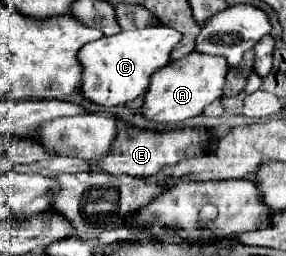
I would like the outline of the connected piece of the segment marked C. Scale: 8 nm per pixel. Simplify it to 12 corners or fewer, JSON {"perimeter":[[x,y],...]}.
{"perimeter":[[158,24],[88,42],[80,92],[144,96],[182,34]]}

